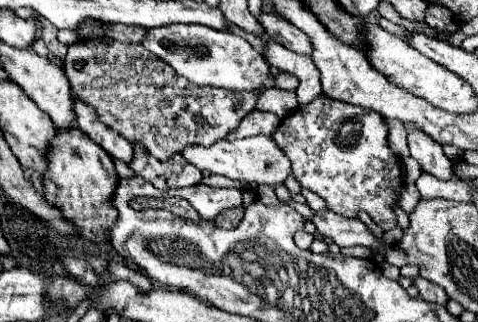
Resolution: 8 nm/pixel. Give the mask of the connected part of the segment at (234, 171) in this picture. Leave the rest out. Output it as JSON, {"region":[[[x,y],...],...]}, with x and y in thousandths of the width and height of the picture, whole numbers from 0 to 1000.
{"region":[[[527,422],[527,429],[490,435],[490,441],[464,435],[464,441],[448,441],[444,453],[389,453],[389,466],[381,466],[377,478],[389,491],[389,503],[418,522],[423,534],[460,540],[460,547],[473,547],[473,553],[485,553],[485,559],[561,571],[561,578],[594,565],[603,553],[603,540],[611,534],[607,497],[569,441],[565,422]]]}

